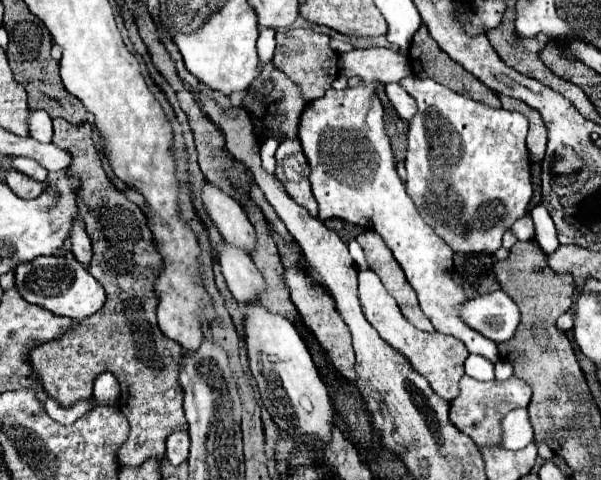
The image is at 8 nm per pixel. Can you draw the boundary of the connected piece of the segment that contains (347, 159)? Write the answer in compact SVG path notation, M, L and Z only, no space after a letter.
M371 85L348 87L345 91L335 91L334 88L330 88L323 97L305 105L303 115L301 115L301 123L299 123L299 135L301 135L303 153L305 153L309 167L311 167L309 179L311 179L313 195L319 203L319 219L325 221L331 217L339 217L339 219L345 219L353 225L361 225L361 227L377 231L383 237L385 245L391 249L391 253L397 257L399 265L403 267L407 281L415 289L415 293L419 297L419 305L421 305L423 313L431 319L433 327L439 333L447 333L447 335L461 339L469 353L481 355L481 357L489 359L491 363L497 363L499 361L497 345L491 339L485 339L483 335L479 335L477 331L467 327L459 319L459 315L455 313L455 305L461 305L467 297L465 297L463 289L451 279L453 251L417 213L411 197L405 191L403 181L397 175L395 157L391 151L389 137L385 133L383 107L381 107L381 101L377 99L375 89Z

